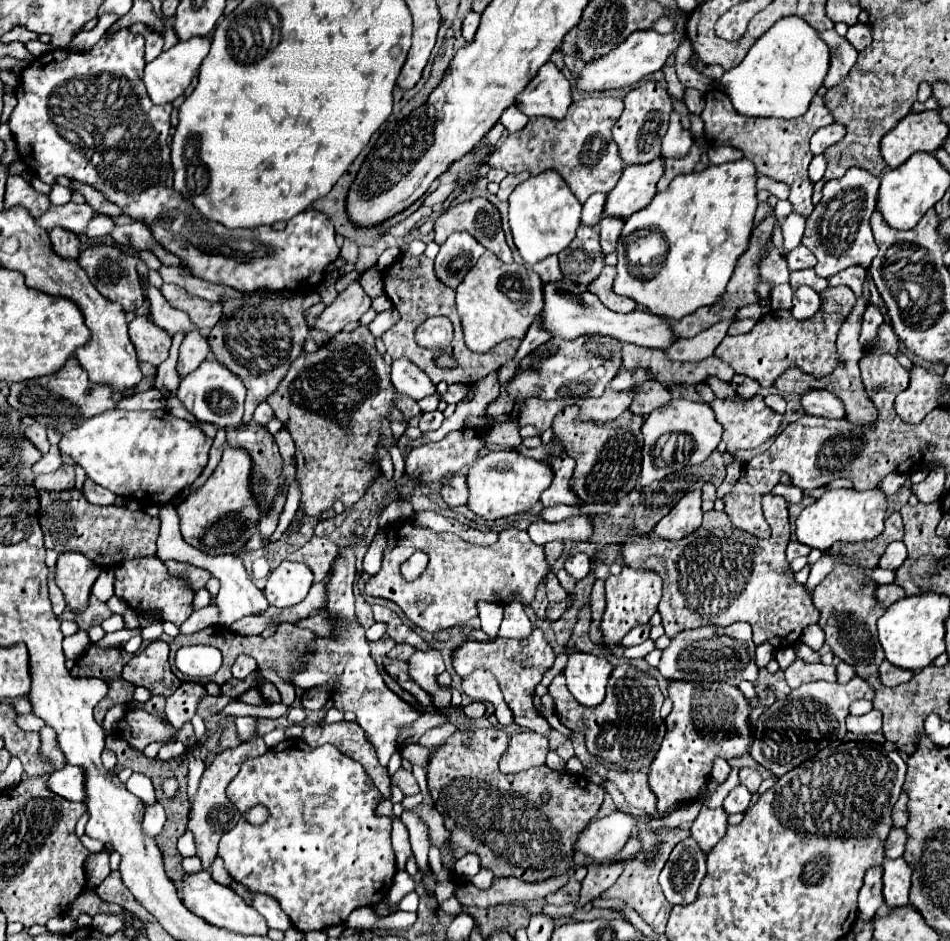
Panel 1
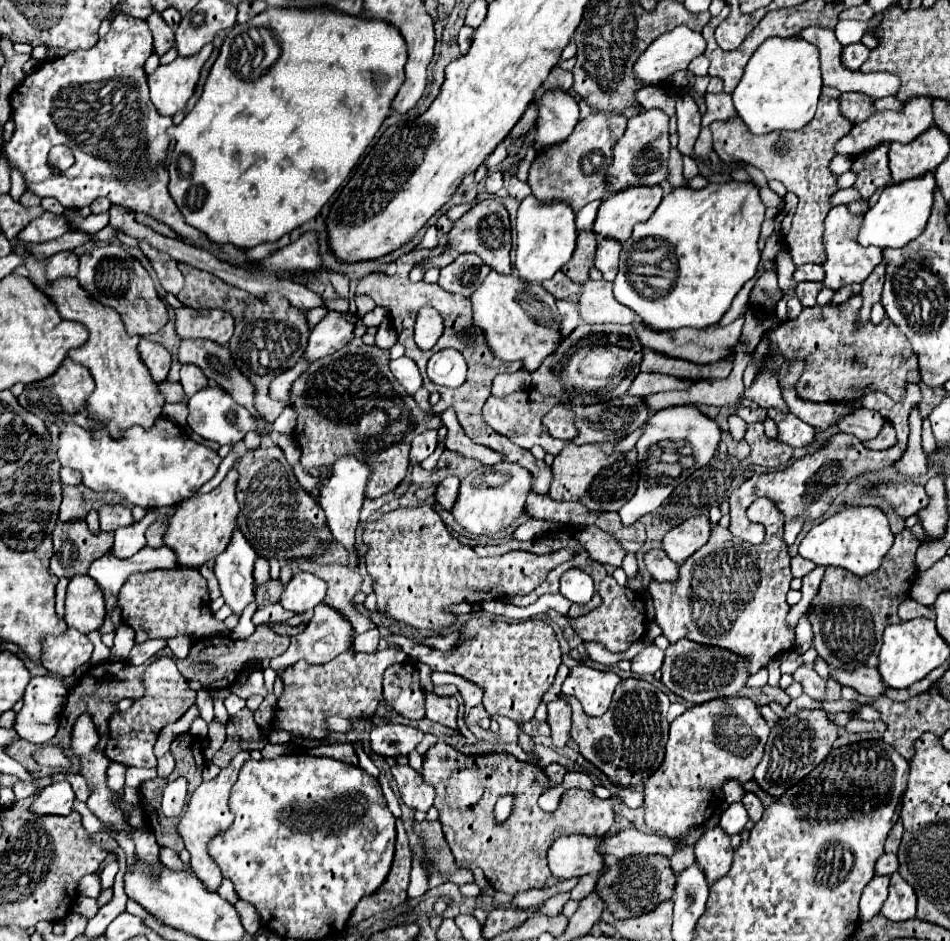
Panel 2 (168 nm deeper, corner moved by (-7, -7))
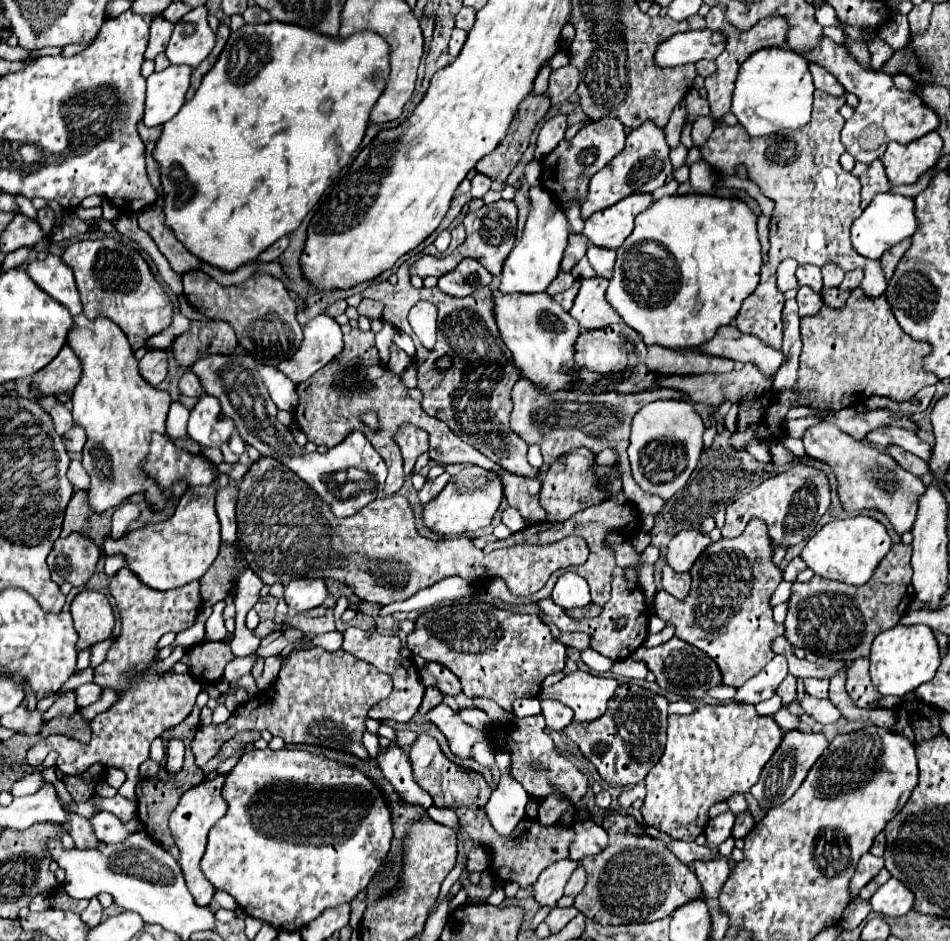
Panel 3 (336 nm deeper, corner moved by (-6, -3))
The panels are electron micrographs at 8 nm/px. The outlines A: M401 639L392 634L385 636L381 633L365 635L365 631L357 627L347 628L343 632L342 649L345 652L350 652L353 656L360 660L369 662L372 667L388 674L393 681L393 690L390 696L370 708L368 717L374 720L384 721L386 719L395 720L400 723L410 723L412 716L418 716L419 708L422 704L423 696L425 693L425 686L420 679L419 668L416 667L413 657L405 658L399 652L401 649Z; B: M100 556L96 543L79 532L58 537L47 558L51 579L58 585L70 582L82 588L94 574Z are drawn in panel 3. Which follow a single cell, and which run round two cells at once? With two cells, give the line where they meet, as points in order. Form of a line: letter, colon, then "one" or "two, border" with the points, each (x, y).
A: one
B: one

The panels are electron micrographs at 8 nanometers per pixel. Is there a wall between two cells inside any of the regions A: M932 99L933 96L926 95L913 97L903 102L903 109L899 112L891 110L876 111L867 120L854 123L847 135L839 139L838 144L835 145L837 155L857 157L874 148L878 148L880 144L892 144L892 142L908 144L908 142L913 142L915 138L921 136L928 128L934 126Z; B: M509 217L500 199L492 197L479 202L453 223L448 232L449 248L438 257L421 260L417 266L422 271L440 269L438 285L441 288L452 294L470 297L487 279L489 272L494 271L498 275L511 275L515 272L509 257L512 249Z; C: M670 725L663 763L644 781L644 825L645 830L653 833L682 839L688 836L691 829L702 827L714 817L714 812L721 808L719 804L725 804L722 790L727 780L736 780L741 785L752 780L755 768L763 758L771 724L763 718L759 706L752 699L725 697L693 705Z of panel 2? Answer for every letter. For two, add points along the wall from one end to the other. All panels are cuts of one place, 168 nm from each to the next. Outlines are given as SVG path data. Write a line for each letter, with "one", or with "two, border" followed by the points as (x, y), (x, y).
A: one
B: two, border (440, 269), (462, 253), (471, 252), (492, 270)
C: one

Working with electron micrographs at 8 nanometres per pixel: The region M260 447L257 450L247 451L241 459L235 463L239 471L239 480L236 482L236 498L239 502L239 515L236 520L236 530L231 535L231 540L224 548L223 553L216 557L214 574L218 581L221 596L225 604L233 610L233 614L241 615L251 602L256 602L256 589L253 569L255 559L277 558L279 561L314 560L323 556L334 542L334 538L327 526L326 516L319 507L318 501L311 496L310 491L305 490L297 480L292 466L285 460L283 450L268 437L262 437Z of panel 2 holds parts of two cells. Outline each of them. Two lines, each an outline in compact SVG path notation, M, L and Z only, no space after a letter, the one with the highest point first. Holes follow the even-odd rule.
M269 436L262 437L260 444L257 450L243 454L234 466L239 471L237 529L255 549L257 557L301 562L323 556L334 538L318 501L299 484L283 450Z
M236 528L227 548L215 559L214 574L221 596L235 615L241 615L247 605L256 602L253 578L256 558L255 549Z

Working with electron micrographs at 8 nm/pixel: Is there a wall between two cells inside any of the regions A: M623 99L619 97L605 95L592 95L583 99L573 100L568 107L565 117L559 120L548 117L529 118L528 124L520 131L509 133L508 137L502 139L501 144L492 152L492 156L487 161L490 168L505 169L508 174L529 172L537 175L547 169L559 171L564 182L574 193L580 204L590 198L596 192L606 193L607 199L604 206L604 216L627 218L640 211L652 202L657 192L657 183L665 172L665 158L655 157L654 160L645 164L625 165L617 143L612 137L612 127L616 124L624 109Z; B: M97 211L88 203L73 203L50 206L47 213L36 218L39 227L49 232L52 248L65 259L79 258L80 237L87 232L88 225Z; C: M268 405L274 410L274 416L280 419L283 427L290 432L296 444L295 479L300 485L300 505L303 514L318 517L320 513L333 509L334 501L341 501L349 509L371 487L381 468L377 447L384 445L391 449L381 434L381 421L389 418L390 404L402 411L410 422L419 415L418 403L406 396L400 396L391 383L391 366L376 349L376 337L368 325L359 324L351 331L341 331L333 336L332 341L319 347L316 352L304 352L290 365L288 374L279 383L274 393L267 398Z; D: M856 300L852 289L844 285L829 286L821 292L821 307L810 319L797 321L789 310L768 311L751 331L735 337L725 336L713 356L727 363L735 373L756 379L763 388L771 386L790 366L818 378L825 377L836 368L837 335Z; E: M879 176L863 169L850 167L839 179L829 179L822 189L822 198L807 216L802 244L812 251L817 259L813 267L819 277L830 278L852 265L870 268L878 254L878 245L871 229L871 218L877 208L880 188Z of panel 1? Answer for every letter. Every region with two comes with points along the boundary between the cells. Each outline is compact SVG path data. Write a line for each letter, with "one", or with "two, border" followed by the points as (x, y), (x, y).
A: two, border (625, 165), (619, 178), (607, 194)
B: two, border (48, 231), (53, 226), (62, 226), (79, 237)
C: one
D: one
E: one

